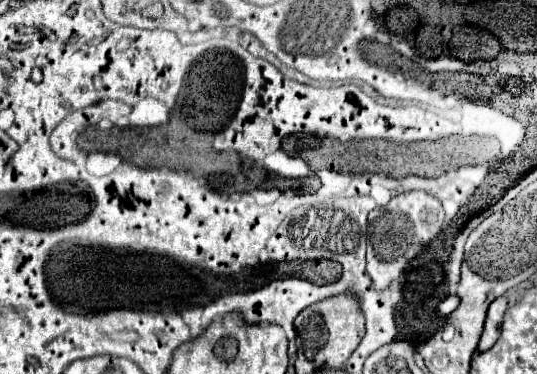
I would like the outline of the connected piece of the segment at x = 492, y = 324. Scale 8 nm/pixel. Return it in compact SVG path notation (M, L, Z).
M499 297L491 303L489 311L487 311L487 319L485 319L485 329L481 333L477 351L484 352L491 349L491 345L497 341L499 331L501 331L501 321L503 321L503 313L507 309L507 299Z

